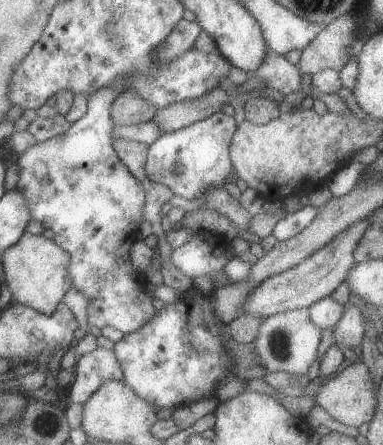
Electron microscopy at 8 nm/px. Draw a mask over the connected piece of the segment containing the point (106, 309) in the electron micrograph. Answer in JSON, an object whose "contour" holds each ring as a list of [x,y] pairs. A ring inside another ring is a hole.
{"contour":[[[122,75],[119,83],[112,83],[88,97],[88,112],[76,121],[63,135],[44,142],[20,156],[17,163],[20,169],[18,187],[24,191],[35,219],[45,222],[55,234],[54,240],[72,253],[71,277],[75,288],[90,299],[88,320],[98,328],[111,325],[124,333],[135,333],[144,328],[159,311],[154,306],[154,296],[148,290],[148,278],[138,274],[132,264],[132,248],[137,241],[136,234],[142,232],[142,224],[148,223],[146,208],[149,194],[144,183],[122,160],[115,147],[113,132],[117,127],[113,108],[118,97],[133,82],[128,75]]]}

